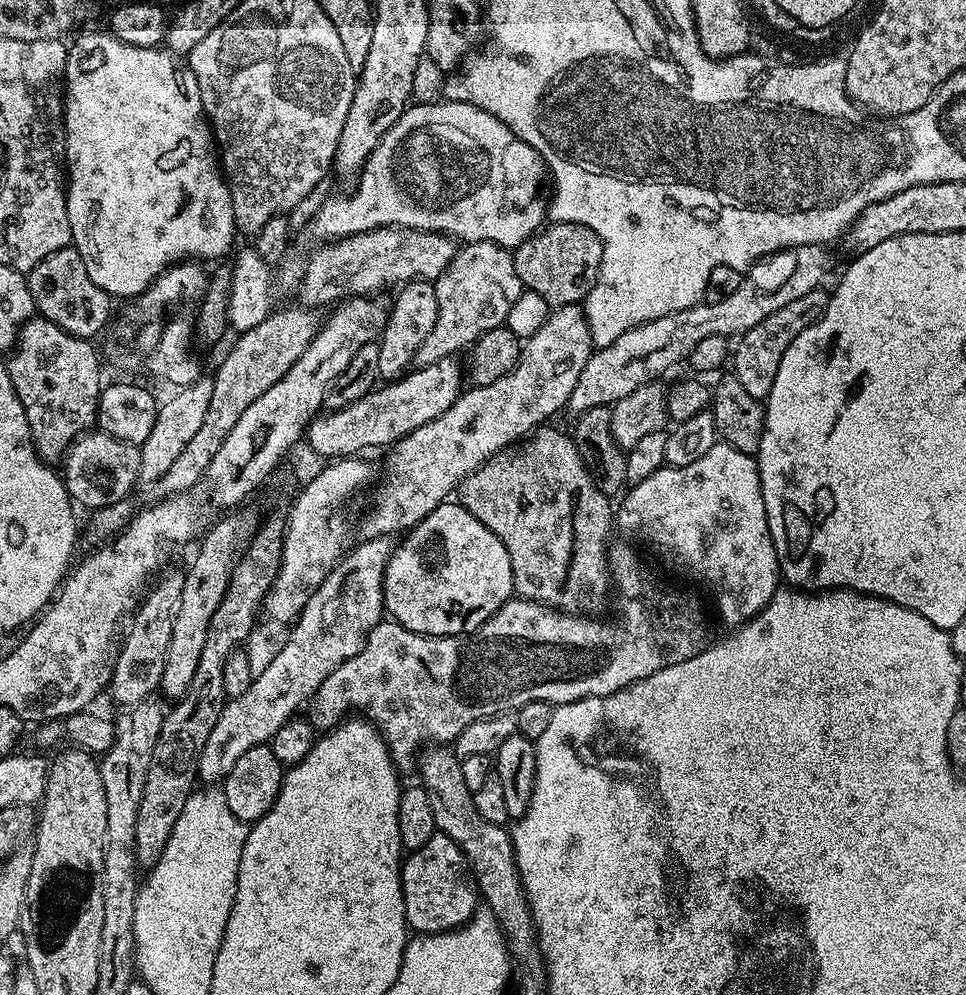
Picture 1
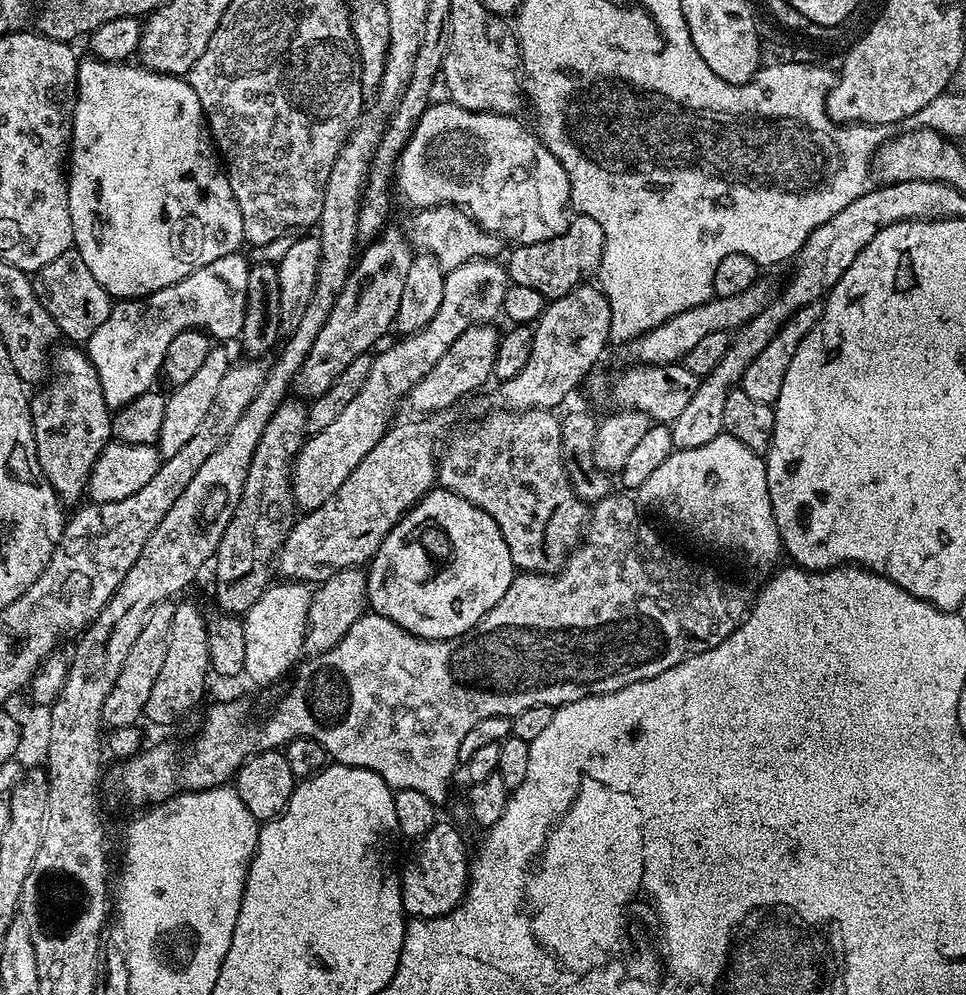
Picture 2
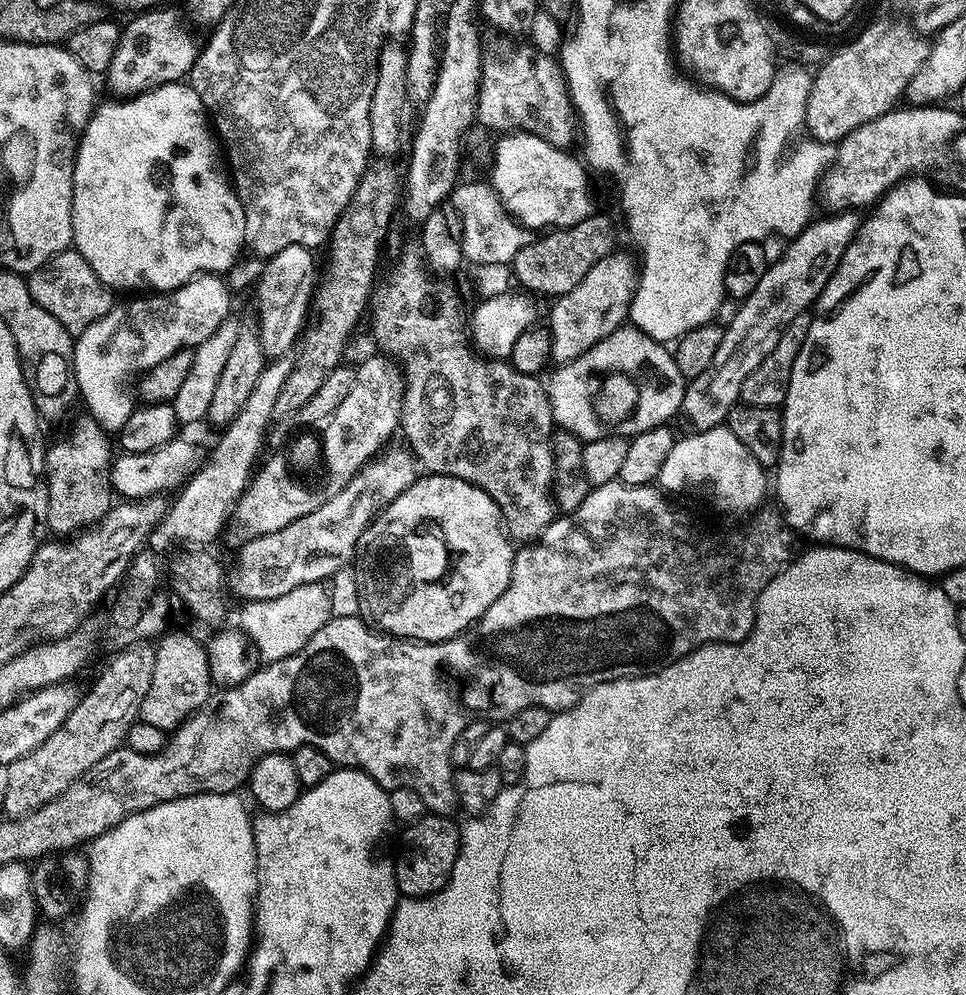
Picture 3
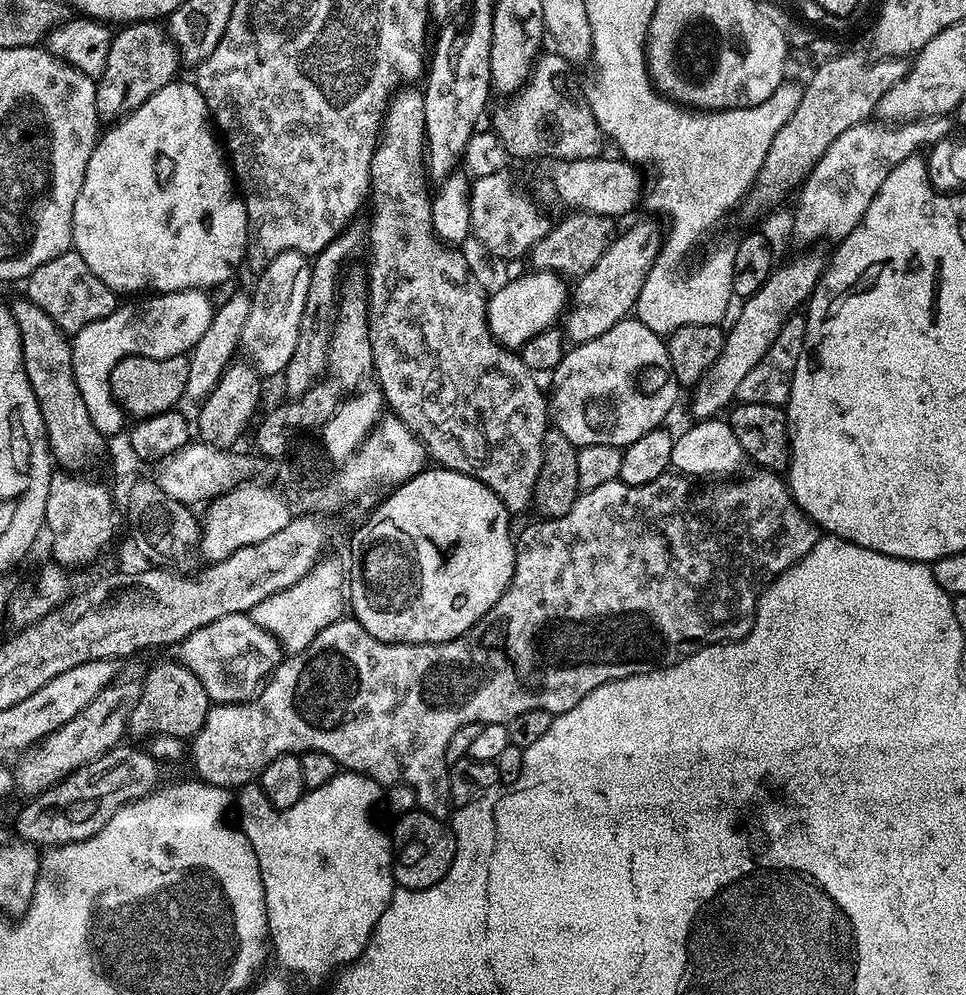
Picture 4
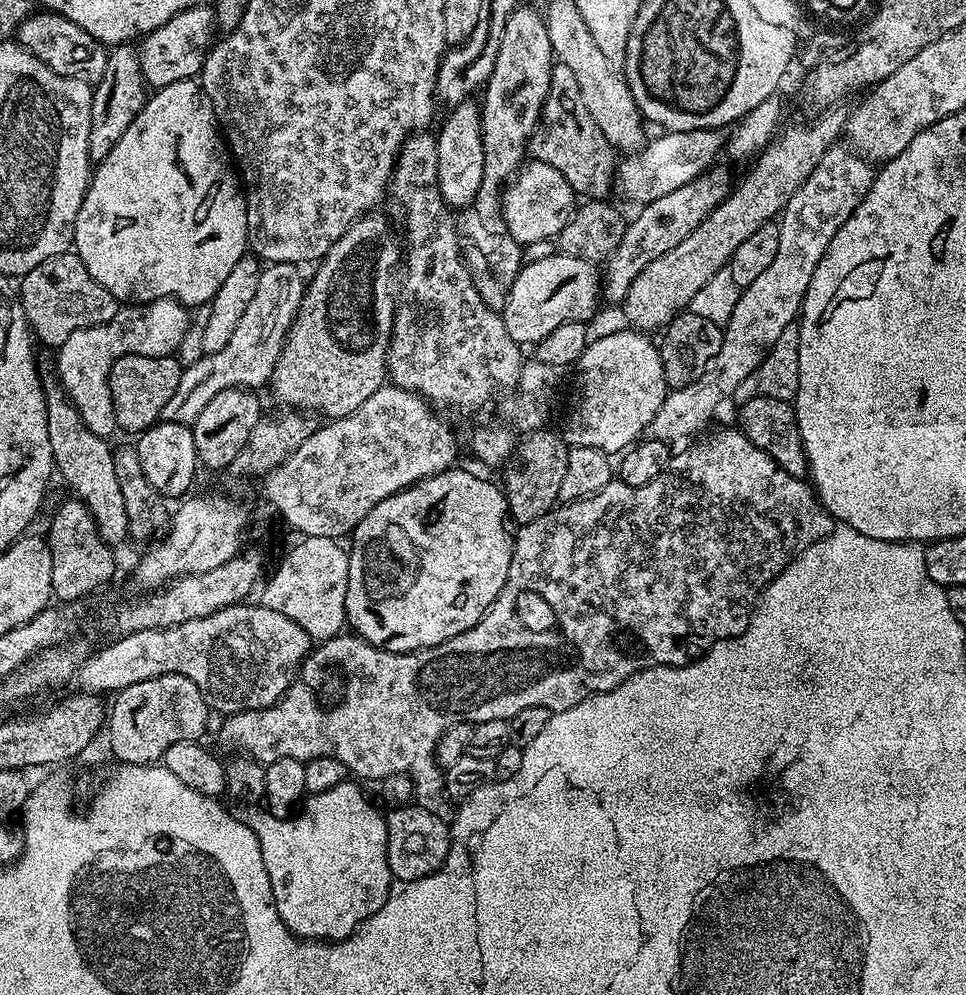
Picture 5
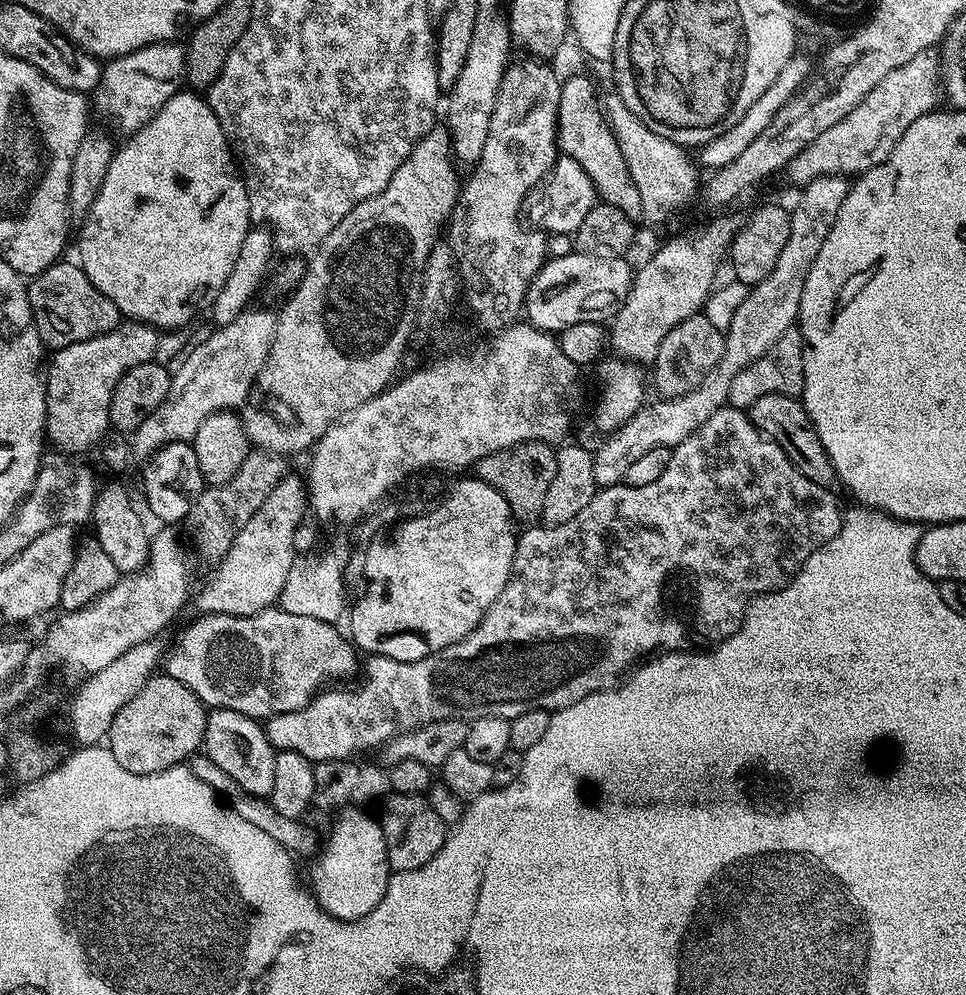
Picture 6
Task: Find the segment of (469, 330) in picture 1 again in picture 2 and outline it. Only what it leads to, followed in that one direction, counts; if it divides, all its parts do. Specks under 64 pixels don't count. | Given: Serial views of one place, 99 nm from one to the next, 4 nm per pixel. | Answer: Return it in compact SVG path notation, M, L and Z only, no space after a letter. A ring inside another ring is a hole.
M495 259L466 260L451 269L444 280L442 306L438 314L421 332L413 332L400 338L397 344L389 346L385 352L377 351L372 356L370 374L366 374L366 386L358 390L358 398L326 426L326 430L311 433L300 447L292 469L292 496L301 509L311 510L322 506L350 478L350 474L378 446L378 442L393 423L392 415L396 407L402 404L408 391L430 370L434 362L450 350L450 346L459 336L466 334L475 324L487 324L501 315L509 286L508 273L503 263Z

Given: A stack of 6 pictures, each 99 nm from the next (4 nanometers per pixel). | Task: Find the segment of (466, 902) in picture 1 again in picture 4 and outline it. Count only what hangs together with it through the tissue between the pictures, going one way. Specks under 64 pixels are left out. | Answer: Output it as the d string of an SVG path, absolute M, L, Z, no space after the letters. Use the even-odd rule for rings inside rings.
M417 810L408 812L395 821L396 825L390 828L390 839L394 859L392 861L392 879L401 888L429 888L444 877L446 870L450 870L450 862L456 853L456 838L451 827L445 821L434 818L430 813Z

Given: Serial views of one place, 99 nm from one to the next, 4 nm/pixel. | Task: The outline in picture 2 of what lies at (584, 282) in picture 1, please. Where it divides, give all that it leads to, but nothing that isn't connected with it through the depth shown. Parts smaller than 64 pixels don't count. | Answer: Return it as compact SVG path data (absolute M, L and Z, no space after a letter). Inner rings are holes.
M577 215L562 234L546 242L534 242L513 247L512 257L506 260L508 279L518 286L530 286L546 298L565 296L579 288L588 276L595 277L604 257L604 231L594 218Z

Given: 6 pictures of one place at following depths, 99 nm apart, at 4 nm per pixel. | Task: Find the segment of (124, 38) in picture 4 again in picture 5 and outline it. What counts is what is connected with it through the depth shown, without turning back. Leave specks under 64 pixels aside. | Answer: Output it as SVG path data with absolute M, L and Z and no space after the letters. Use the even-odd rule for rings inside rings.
M131 43L117 44L109 51L106 58L106 74L92 90L90 102L90 150L88 159L99 162L118 146L118 138L130 130L130 122L144 109L146 85L140 69L140 53Z

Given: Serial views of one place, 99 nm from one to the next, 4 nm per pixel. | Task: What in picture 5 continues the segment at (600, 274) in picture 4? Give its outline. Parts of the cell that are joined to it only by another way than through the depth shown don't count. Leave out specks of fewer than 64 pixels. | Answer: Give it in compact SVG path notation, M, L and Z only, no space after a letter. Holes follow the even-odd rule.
M713 166L698 178L686 182L686 186L678 186L678 190L665 194L663 198L654 198L654 202L643 205L636 217L627 221L622 242L613 250L602 268L602 296L605 301L619 305L626 298L630 284L654 258L674 250L678 242L683 242L687 236L694 234L698 226L708 215L731 195L734 180L726 169Z

